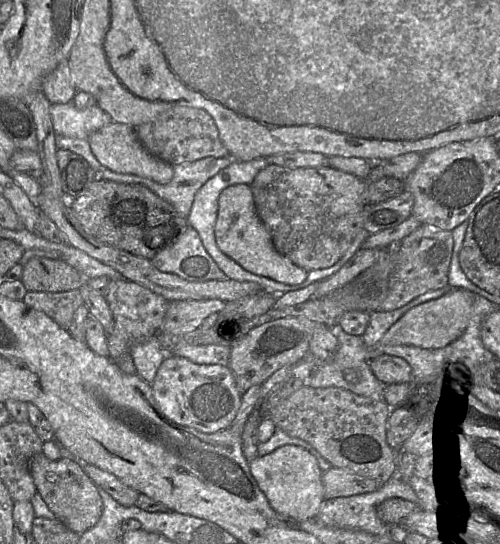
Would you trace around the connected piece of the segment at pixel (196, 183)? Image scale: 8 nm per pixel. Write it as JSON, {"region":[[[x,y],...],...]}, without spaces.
{"region":[[[226,156],[223,158],[206,157],[193,162],[185,162],[179,165],[173,165],[174,174],[171,181],[168,184],[159,184],[147,178],[143,178],[133,174],[117,173],[107,168],[105,168],[105,170],[102,173],[97,174],[97,179],[110,180],[125,184],[143,185],[150,189],[152,192],[154,192],[157,196],[170,203],[182,217],[187,218],[190,213],[194,197],[197,191],[210,178],[215,176],[221,170],[228,167],[232,161],[233,159],[230,156]]]}

